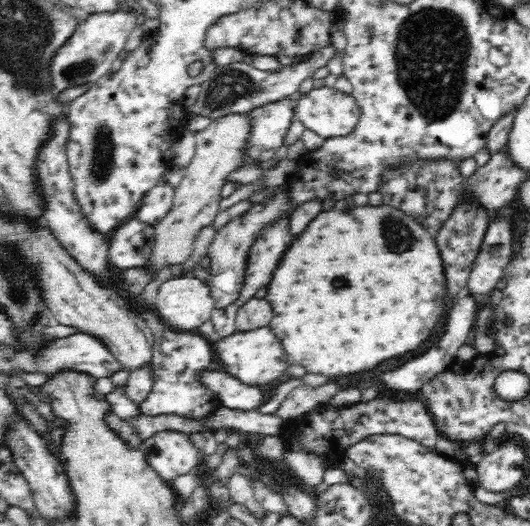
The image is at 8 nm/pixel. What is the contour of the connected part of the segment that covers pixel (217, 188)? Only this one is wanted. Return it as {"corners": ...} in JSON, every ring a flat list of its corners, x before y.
{"corners":[[241,110,228,116,212,120,204,131,193,133,196,139,194,158,185,167,186,176,175,188,174,201,170,211,155,226,155,244,150,256,152,271,160,271,167,266,184,264,194,243,195,233,200,228,213,223,219,214,220,201,222,201,222,187,226,177,244,165,246,146,250,137,250,111]]}

